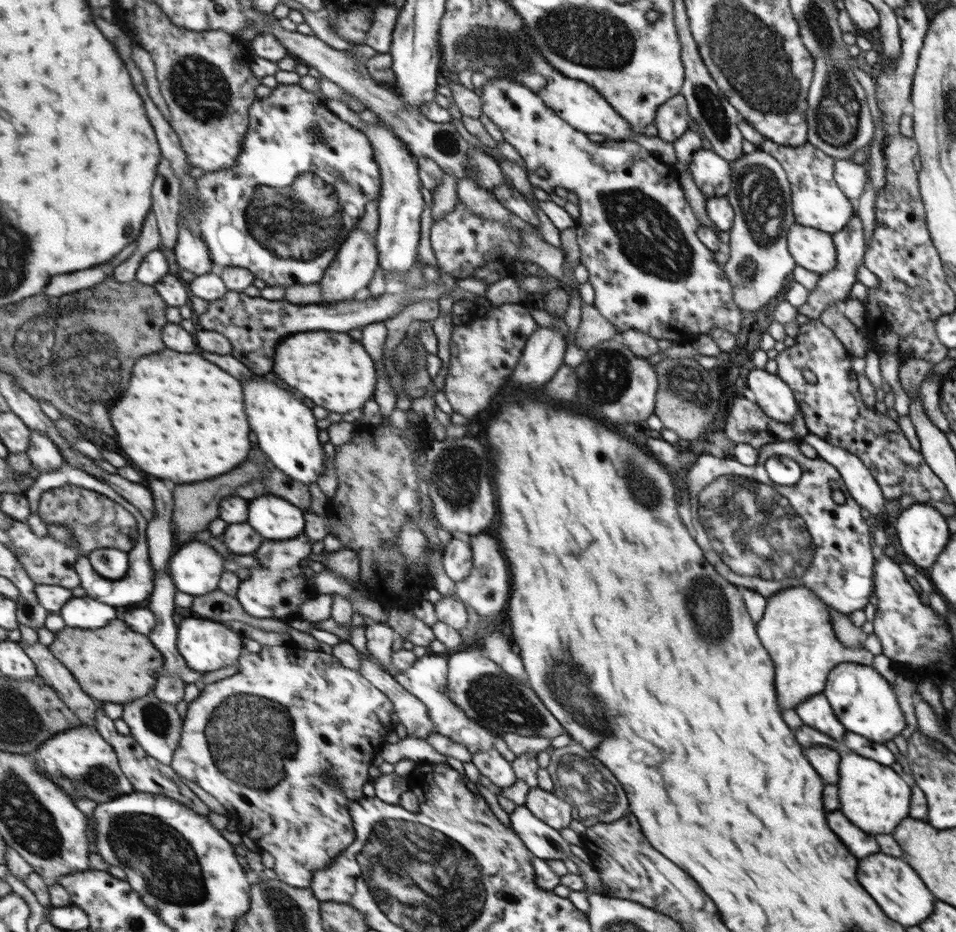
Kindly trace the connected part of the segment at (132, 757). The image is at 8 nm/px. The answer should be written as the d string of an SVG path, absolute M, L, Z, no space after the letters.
M101 703L97 705L99 705L99 707L97 707L96 710L96 727L105 737L105 740L108 740L109 744L113 746L113 749L116 749L121 770L123 770L123 773L129 778L129 781L132 782L136 791L149 792L149 794L155 794L157 796L167 796L181 801L181 804L184 804L184 806L191 808L194 812L200 813L205 817L211 814L211 808L209 808L185 782L181 782L181 778L175 774L176 771L171 765L165 766L165 764L162 764L159 760L151 757L132 734L123 735L117 732L113 718L109 718L109 716L105 714Z

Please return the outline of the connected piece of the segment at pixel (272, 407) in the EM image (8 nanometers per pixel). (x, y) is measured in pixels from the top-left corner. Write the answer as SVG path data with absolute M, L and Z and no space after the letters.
M253 380L243 382L245 388L245 404L249 412L249 422L259 436L261 448L272 460L272 463L303 484L318 484L318 475L327 470L328 456L320 439L317 418L313 410L309 410L301 400L297 400L291 392L267 382Z

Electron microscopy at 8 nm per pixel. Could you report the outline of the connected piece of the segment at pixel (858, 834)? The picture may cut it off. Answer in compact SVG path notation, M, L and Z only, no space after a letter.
M829 812L829 828L833 828L833 832L837 832L837 836L841 836L841 840L845 840L845 846L849 848L849 852L853 852L853 856L857 858L865 858L869 854L879 852L875 838L861 832L857 826L853 826L841 812Z

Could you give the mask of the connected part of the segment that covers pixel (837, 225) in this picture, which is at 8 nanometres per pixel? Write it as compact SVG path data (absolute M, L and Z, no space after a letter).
M763 139L757 146L763 152L770 154L784 170L787 182L792 185L792 209L795 224L820 229L821 232L833 234L839 232L852 218L854 203L840 191L835 181L834 162L827 153L813 148L812 144L804 146L781 146L772 140Z

